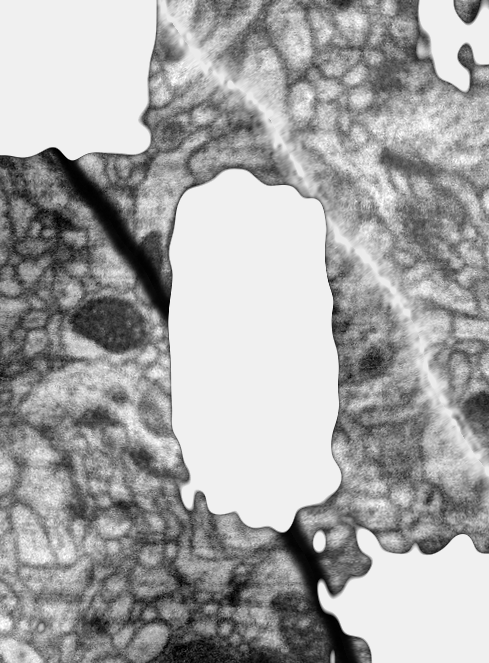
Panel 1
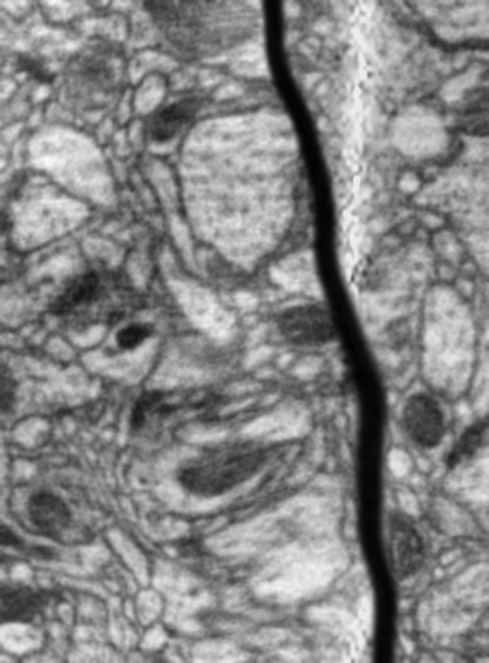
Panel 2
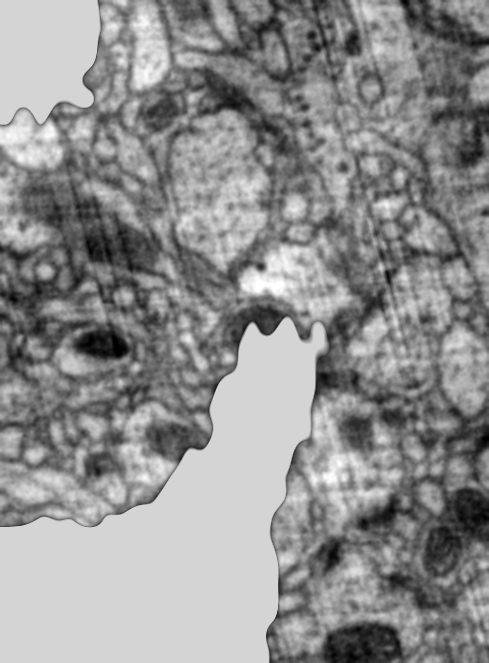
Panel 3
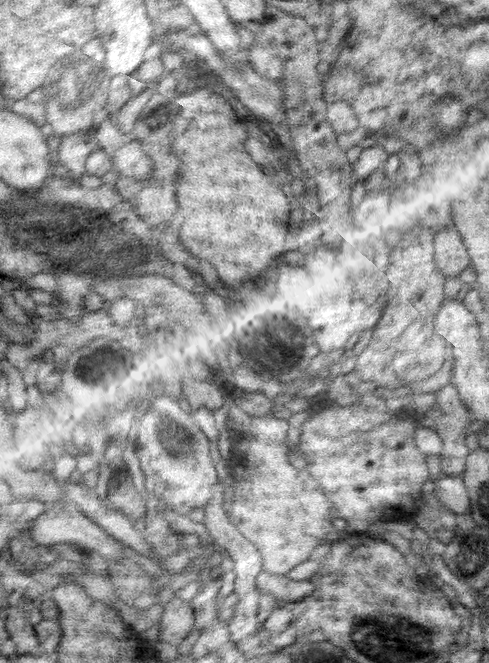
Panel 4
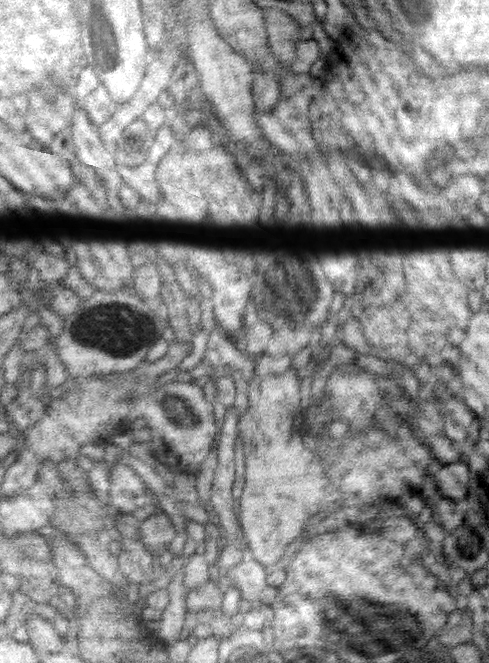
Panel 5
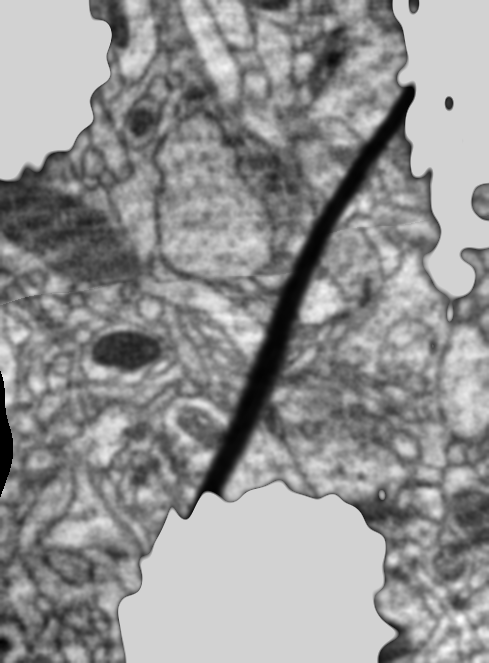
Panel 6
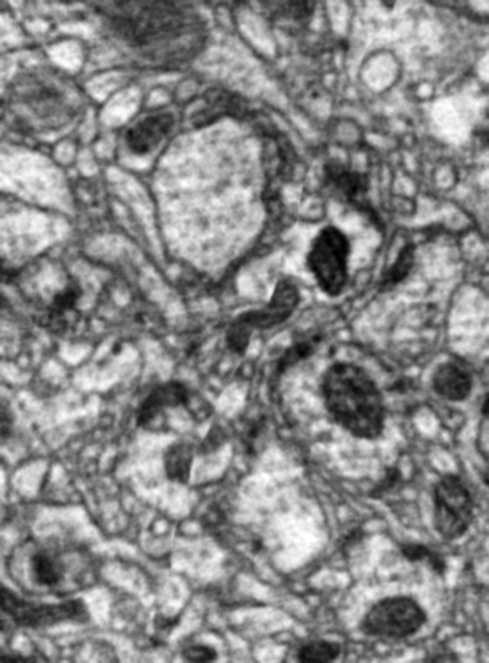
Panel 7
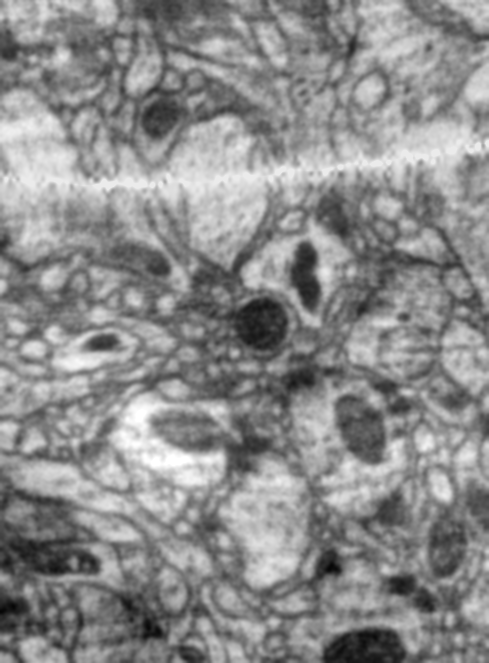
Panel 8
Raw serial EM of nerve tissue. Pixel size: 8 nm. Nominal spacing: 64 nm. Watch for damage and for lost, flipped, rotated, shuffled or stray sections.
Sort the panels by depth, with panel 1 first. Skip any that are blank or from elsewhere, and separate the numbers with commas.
1, 5, 6, 4, 3, 8, 7, 2

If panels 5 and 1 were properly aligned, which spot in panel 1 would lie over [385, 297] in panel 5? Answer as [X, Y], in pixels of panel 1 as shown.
[361, 368]

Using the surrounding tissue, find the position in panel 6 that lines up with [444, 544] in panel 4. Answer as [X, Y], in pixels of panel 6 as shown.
[422, 546]

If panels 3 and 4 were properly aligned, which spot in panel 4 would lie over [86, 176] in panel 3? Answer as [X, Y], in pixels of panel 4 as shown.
[76, 193]

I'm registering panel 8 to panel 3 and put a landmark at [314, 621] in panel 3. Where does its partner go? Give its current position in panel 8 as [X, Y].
[312, 624]

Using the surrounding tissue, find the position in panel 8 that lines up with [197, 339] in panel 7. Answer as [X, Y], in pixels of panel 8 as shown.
[210, 325]

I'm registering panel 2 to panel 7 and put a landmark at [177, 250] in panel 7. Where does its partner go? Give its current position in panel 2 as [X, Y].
[204, 236]

